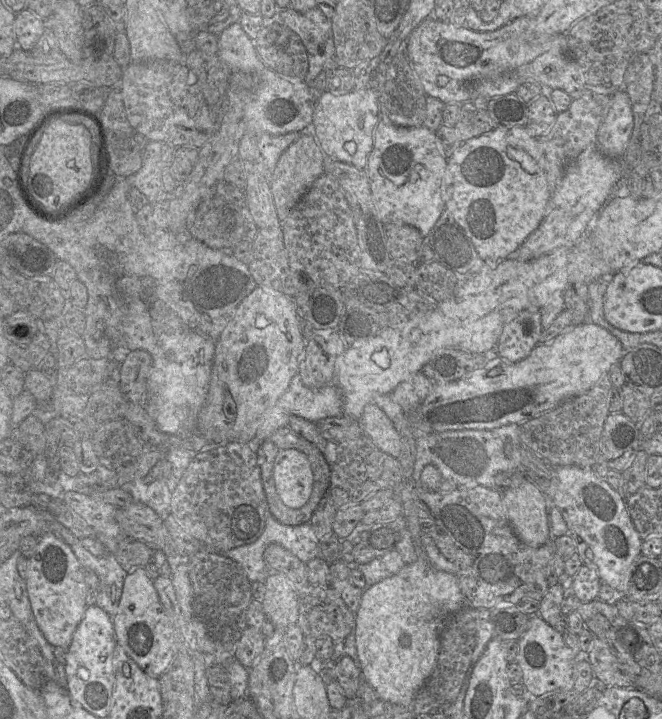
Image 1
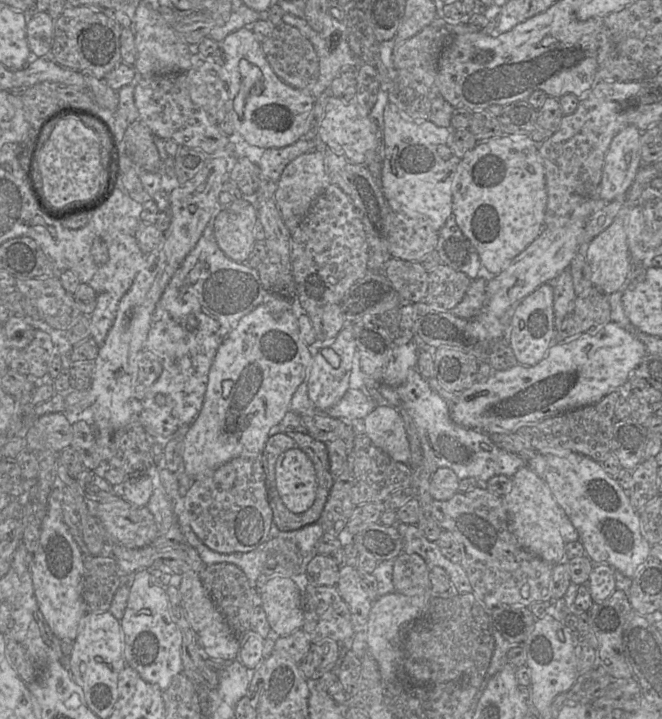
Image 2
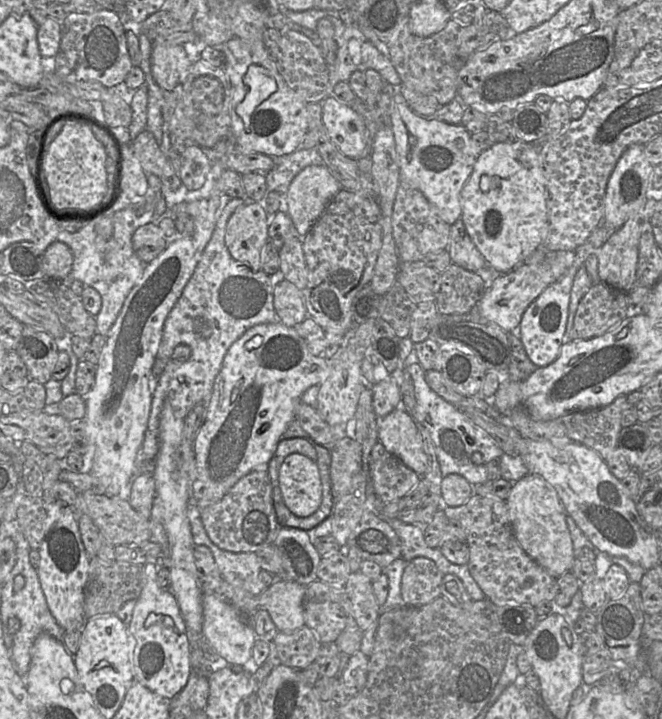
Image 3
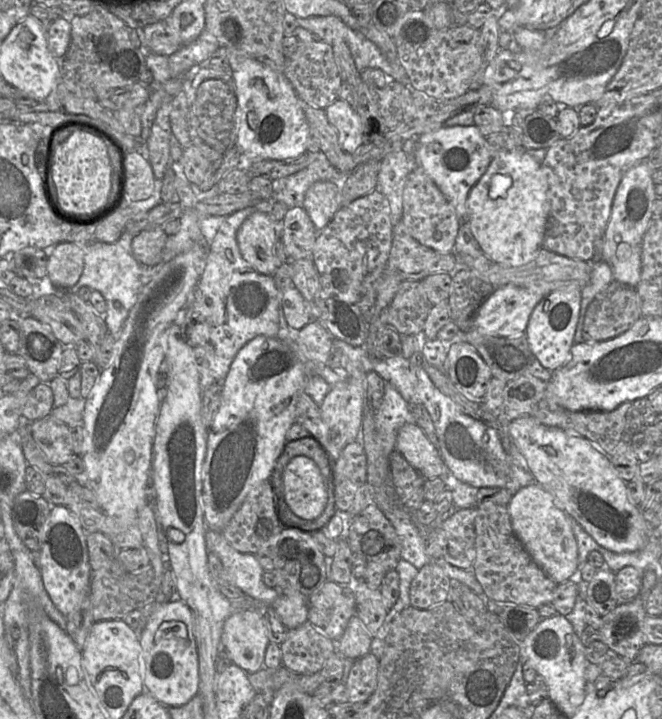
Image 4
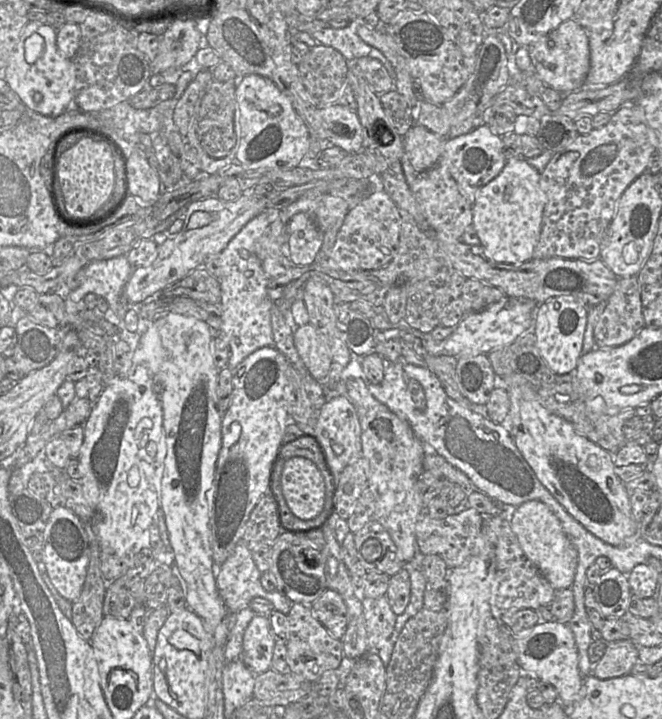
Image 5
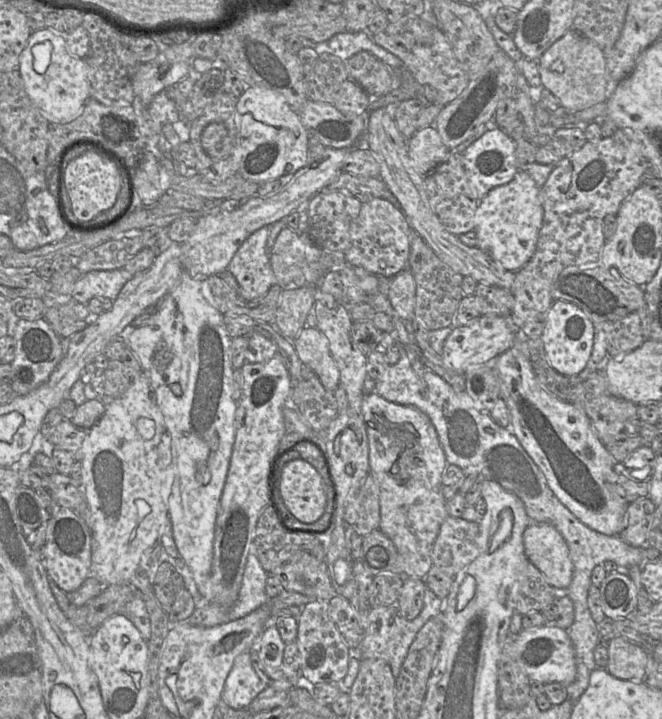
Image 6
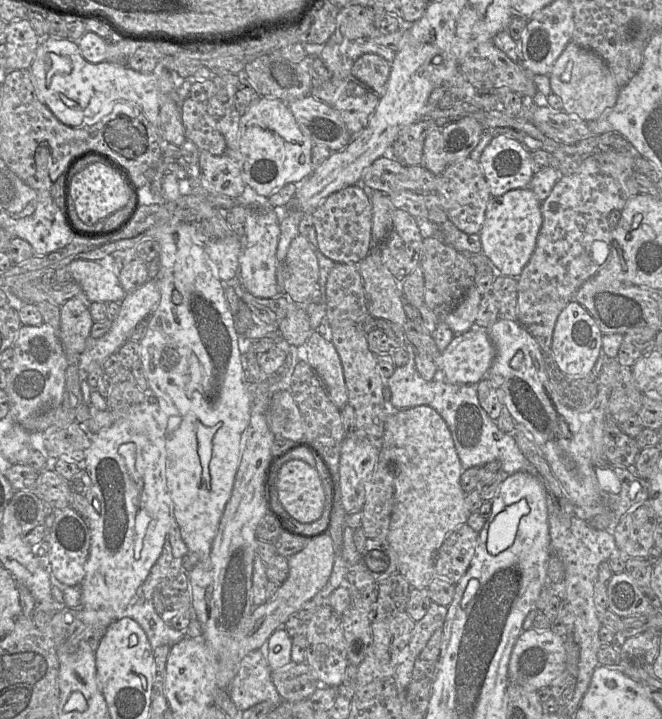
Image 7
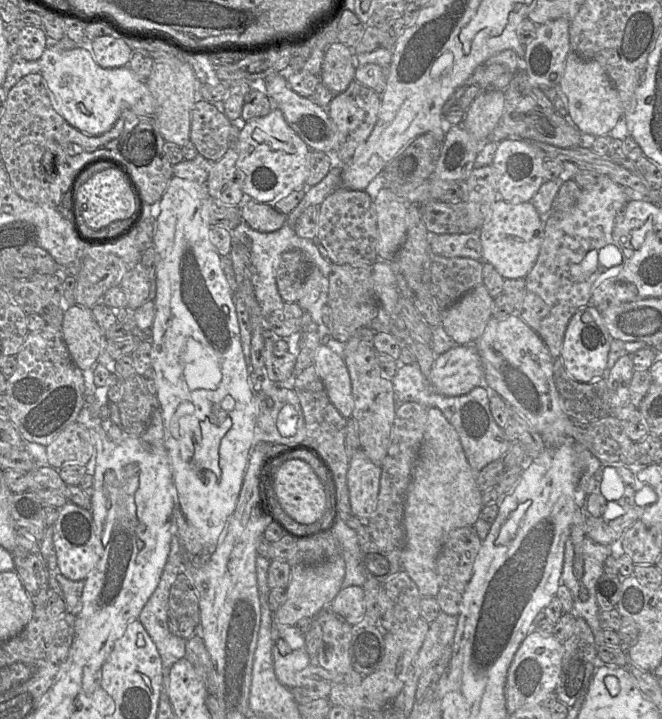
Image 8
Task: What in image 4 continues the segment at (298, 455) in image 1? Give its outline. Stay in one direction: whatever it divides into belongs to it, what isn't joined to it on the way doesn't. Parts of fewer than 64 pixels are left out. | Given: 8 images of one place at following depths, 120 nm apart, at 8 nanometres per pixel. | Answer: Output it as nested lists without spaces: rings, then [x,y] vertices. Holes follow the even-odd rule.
[[[296,456],[287,464],[283,474],[283,491],[287,505],[299,518],[317,519],[328,500],[323,476],[315,462],[305,456]]]

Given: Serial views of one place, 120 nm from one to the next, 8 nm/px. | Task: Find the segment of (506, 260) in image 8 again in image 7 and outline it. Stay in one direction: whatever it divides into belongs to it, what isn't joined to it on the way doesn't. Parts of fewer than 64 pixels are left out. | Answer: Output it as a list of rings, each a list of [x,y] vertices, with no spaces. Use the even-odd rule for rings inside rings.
[[[529,187],[492,197],[479,233],[482,253],[497,274],[518,278],[535,251],[541,227],[542,204]]]

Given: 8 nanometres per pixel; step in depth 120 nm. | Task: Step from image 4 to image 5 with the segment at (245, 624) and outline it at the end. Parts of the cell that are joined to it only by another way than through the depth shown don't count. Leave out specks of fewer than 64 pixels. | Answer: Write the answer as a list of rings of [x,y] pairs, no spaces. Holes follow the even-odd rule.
[[[256,614],[248,623],[242,641],[242,661],[254,673],[271,669],[275,640],[269,617]]]

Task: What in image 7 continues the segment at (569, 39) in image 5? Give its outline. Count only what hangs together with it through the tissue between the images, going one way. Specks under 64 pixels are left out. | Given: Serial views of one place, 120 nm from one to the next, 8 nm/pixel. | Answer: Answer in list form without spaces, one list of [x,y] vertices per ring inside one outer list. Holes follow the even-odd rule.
[[[571,41],[548,75],[552,93],[562,102],[563,111],[583,120],[597,120],[611,110],[618,98],[619,88],[613,74],[596,53]]]

